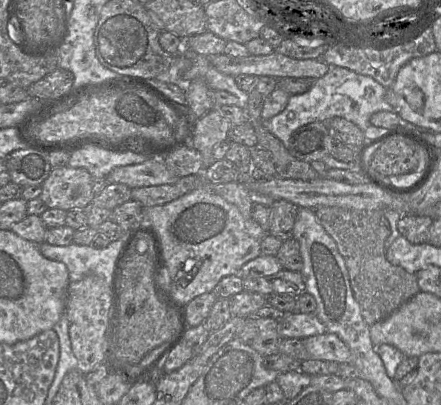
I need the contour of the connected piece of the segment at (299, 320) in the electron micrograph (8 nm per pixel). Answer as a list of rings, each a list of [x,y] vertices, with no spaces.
[[[315,313],[283,314],[277,325],[277,332],[281,339],[299,338],[326,333],[325,325]]]

